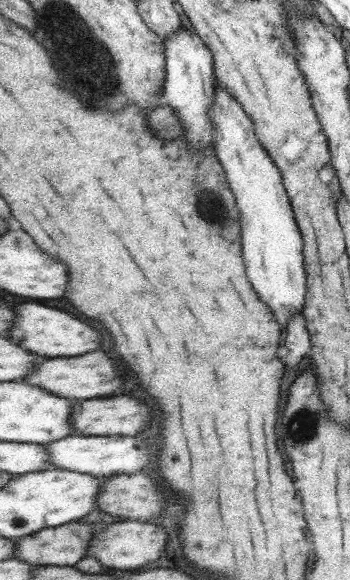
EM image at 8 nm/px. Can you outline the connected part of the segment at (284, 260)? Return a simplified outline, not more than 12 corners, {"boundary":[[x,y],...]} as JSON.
{"boundary":[[215,79],[213,145],[243,261],[279,325],[305,304],[302,234],[254,122]]}

